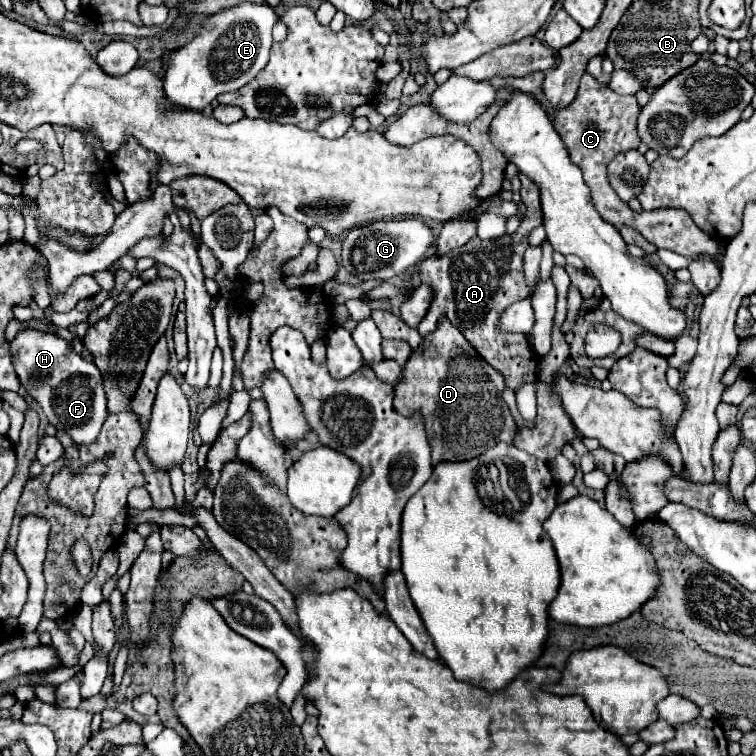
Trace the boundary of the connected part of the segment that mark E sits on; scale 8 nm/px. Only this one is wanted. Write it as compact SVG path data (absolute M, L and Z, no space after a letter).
M238 4L208 16L198 34L168 58L164 76L164 92L168 100L184 108L204 110L218 94L246 86L268 64L272 28L276 22L278 16L268 4Z

